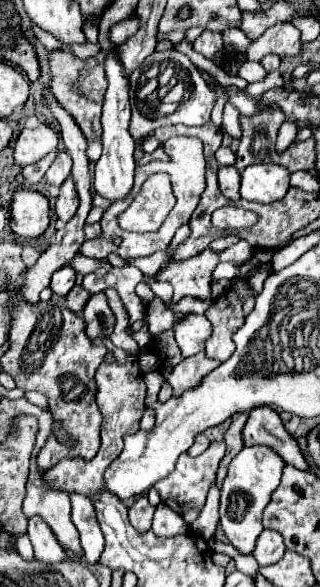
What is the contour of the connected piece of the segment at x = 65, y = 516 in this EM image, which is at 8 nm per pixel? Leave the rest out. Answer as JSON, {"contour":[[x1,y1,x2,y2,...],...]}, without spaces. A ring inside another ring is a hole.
{"contour":[[32,452,26,482,24,514,28,519,32,516,40,516,50,526,50,530,54,532,60,546,70,550,76,558,80,558,84,562,84,552,80,550,80,540,78,540,80,536,78,536,76,526,72,526,70,498,64,492,48,490,48,486,42,482,40,472,36,470,34,456,36,454]]}

